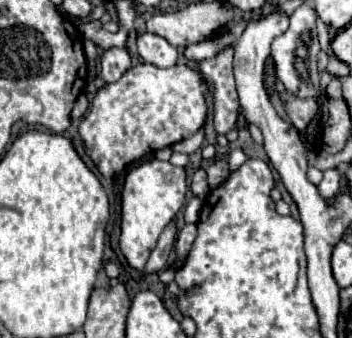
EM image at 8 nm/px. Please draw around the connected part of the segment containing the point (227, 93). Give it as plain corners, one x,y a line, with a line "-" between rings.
232,47
212,59
200,63
200,73
208,83
214,83
214,127
218,133
228,133
236,127
240,104
232,75

